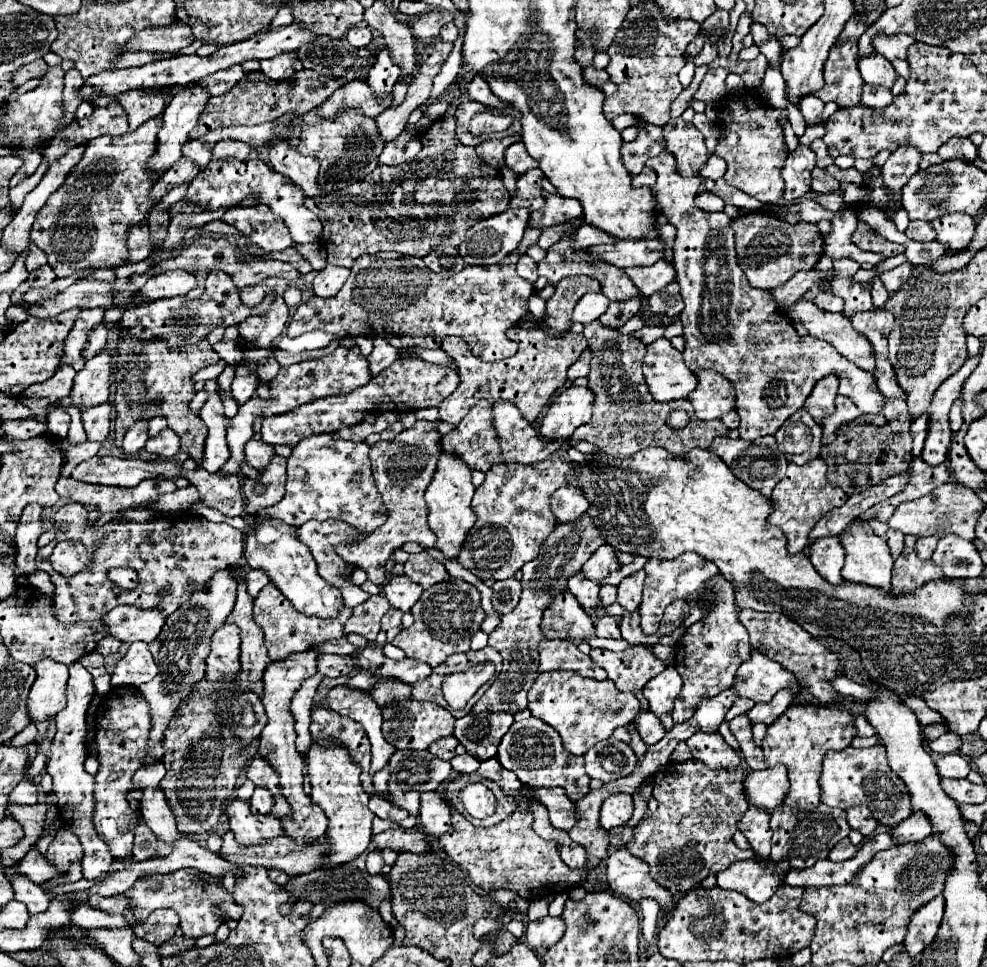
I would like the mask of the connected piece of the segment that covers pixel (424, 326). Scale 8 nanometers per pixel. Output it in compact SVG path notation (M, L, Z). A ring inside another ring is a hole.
M526 228L524 238L518 246L518 250L510 256L506 256L500 264L492 264L492 266L466 266L462 272L454 274L452 278L442 278L438 274L434 274L430 268L426 268L424 264L420 264L420 260L416 258L406 258L398 252L380 252L380 254L364 254L360 256L354 266L352 266L352 274L348 276L348 282L340 288L340 292L332 298L318 298L312 296L310 300L302 302L294 316L292 322L286 330L286 334L290 338L296 338L304 332L310 330L324 330L330 334L336 334L340 338L348 338L348 336L462 336L468 344L470 350L476 358L484 360L484 362L496 362L496 360L504 360L510 358L512 354L516 354L518 344L506 338L506 330L516 326L524 314L528 312L528 298L532 296L532 286L520 278L516 274L516 262L520 258L520 254L526 254L526 250L530 246L536 246L540 238L540 230L536 228Z

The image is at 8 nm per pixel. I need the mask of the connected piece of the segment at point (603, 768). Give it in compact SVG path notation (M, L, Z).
M616 738L594 744L586 754L586 772L600 782L614 782L632 774L638 758L632 748Z

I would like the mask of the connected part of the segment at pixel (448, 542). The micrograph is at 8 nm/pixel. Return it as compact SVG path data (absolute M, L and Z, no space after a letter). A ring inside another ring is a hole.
M442 452L436 476L426 490L426 504L430 510L428 526L438 536L434 548L440 550L444 554L444 558L456 558L460 554L464 538L476 522L476 516L470 508L470 500L474 496L474 486L472 486L470 478L472 478L472 472L468 470L468 466L464 466L464 462L460 458L456 458L454 454Z

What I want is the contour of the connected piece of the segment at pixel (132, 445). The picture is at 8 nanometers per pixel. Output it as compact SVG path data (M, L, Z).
M140 420L140 422L134 422L130 426L130 430L126 432L124 436L124 444L122 444L122 450L126 454L134 454L134 452L140 452L144 448L148 440L148 420Z

